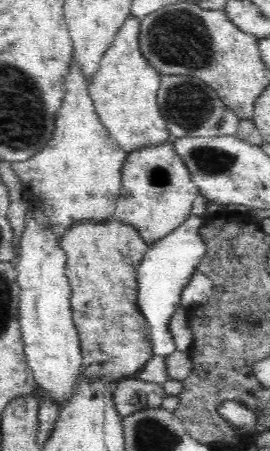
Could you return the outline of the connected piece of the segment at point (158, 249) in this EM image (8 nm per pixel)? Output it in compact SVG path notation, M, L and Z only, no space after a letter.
M191 214L175 231L171 231L163 239L155 241L153 245L149 245L149 249L137 269L135 277L138 285L137 306L141 308L151 326L149 336L153 342L155 355L167 356L177 351L177 344L175 344L175 338L171 334L169 325L177 309L181 306L181 295L185 285L189 283L193 273L198 270L201 259L207 253L207 246L199 232L205 220L206 218Z

